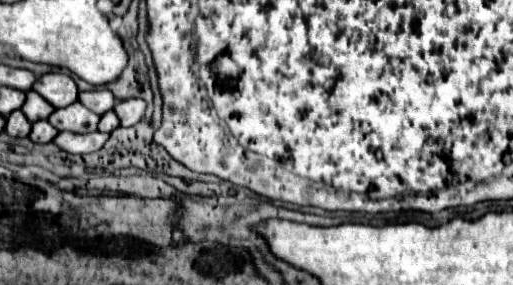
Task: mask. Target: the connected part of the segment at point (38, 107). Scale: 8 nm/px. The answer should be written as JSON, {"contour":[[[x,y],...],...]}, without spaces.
{"contour":[[[29,90],[27,100],[21,110],[25,112],[29,122],[37,122],[37,120],[47,120],[55,108],[45,98],[41,98],[35,90]]]}

